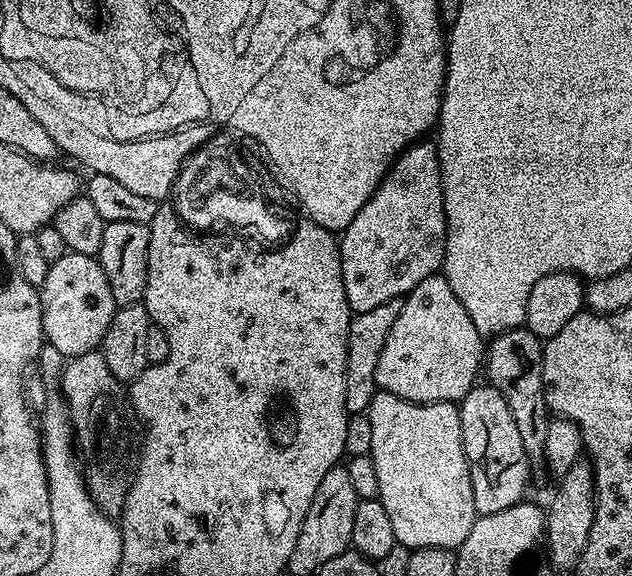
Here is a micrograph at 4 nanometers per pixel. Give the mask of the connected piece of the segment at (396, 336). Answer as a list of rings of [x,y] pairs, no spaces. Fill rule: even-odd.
[[[433,275],[422,279],[422,283],[418,283],[418,287],[411,289],[404,297],[402,311],[398,311],[398,319],[394,319],[390,335],[386,335],[386,347],[382,347],[382,355],[378,355],[376,388],[419,405],[439,401],[458,403],[477,384],[476,376],[482,373],[485,356],[486,341],[478,327],[474,327],[474,319],[470,319],[466,307],[458,303],[458,295],[450,291],[448,280],[442,275]]]

